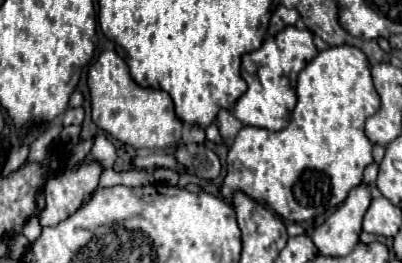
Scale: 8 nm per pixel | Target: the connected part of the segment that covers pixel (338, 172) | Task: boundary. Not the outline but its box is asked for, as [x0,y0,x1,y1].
[217,45,379,223]

